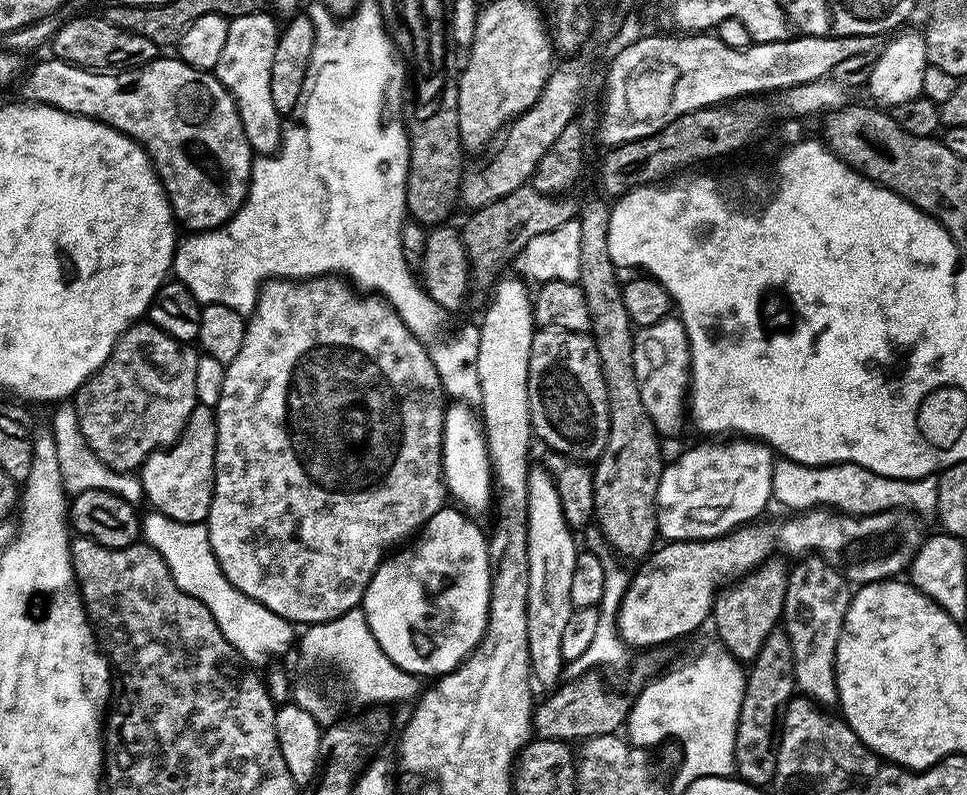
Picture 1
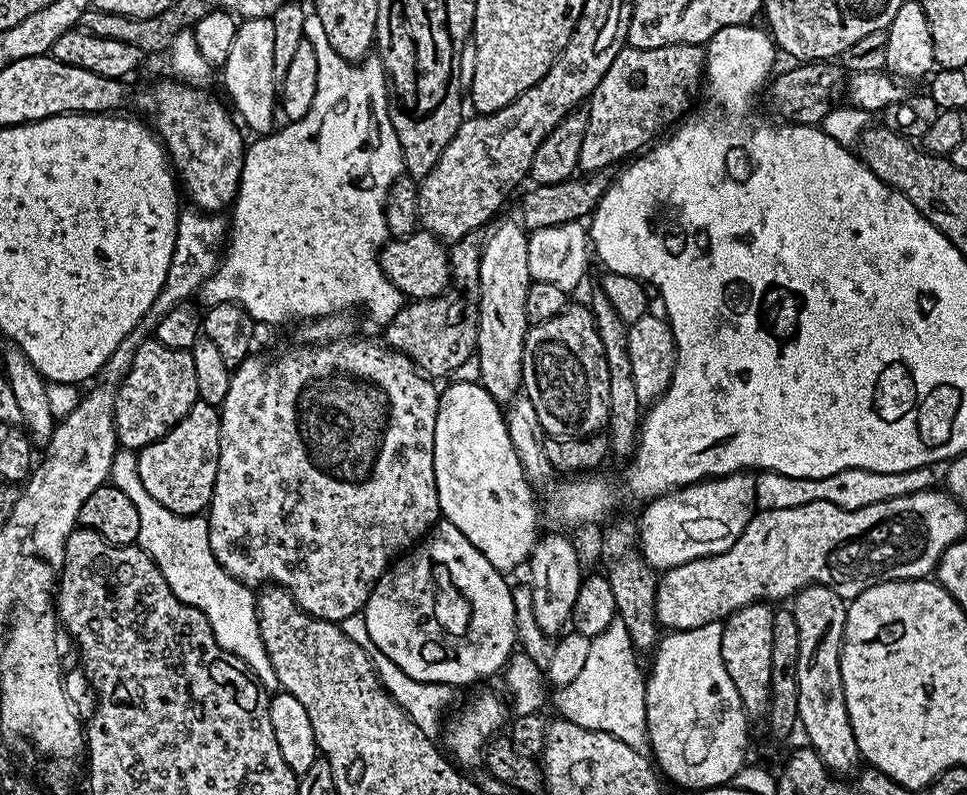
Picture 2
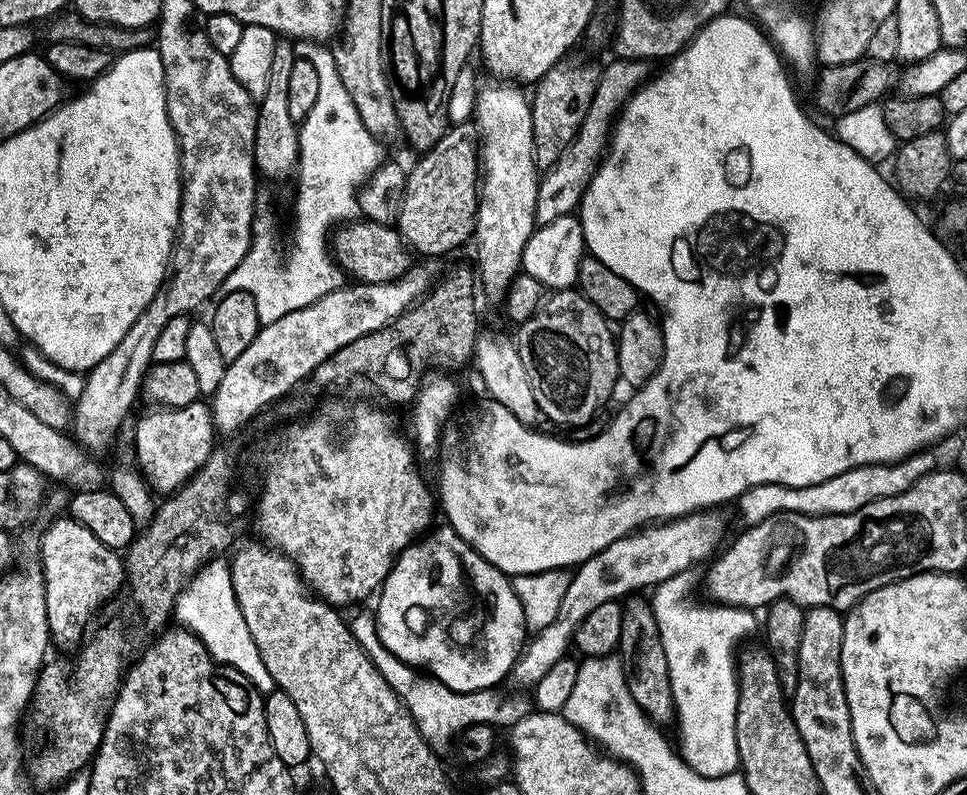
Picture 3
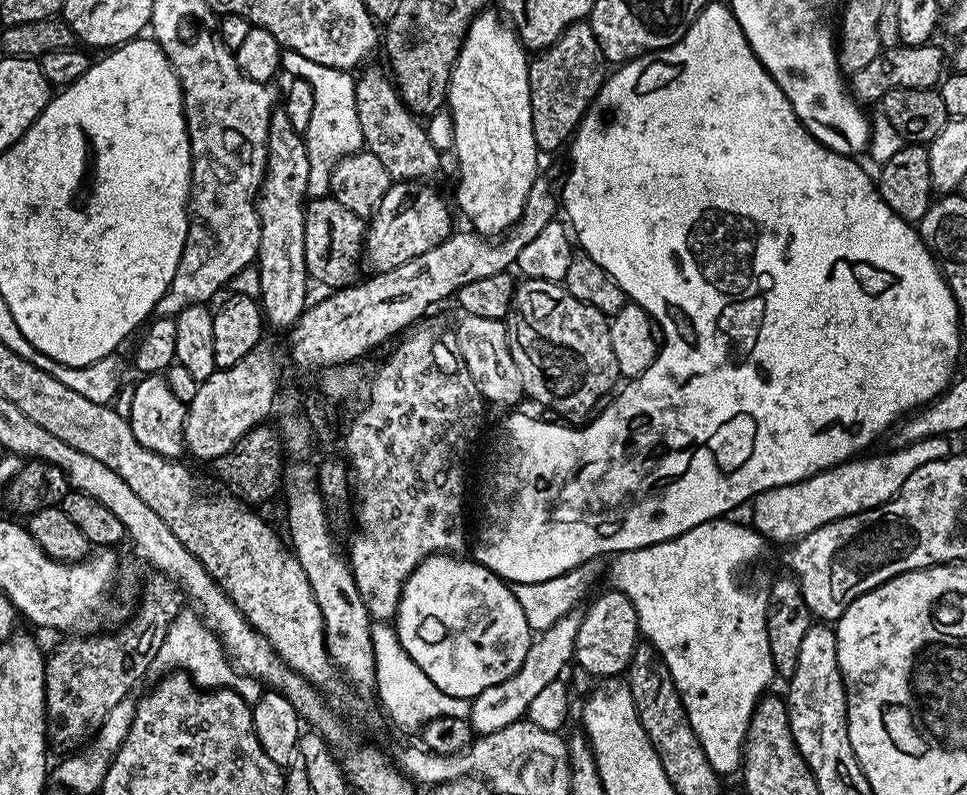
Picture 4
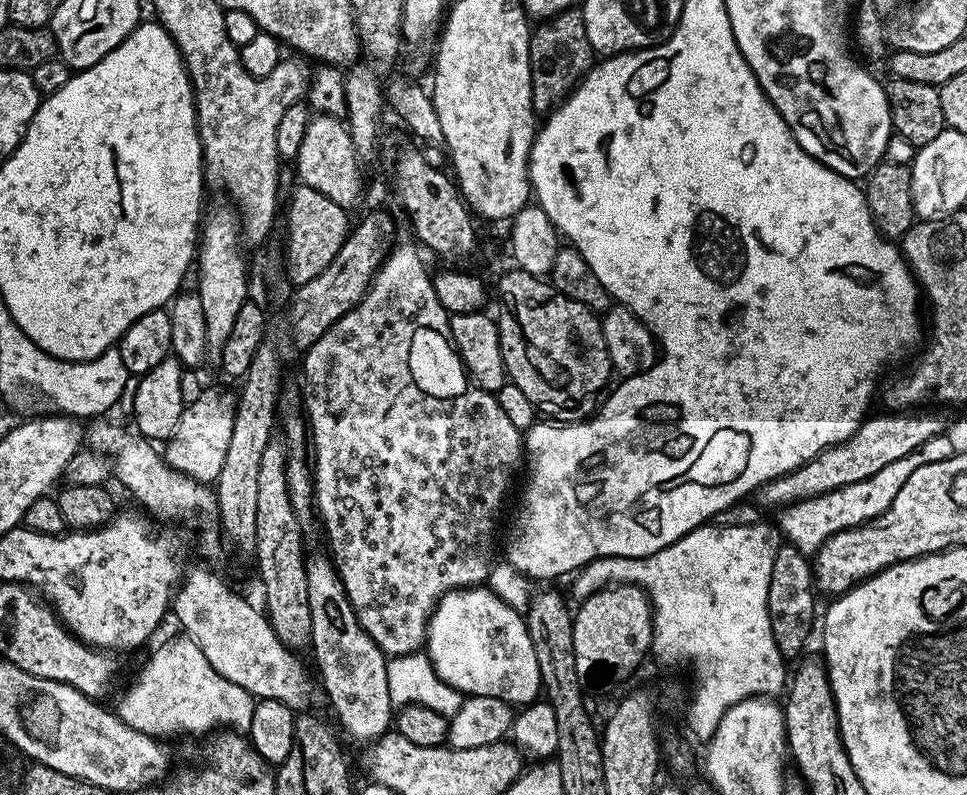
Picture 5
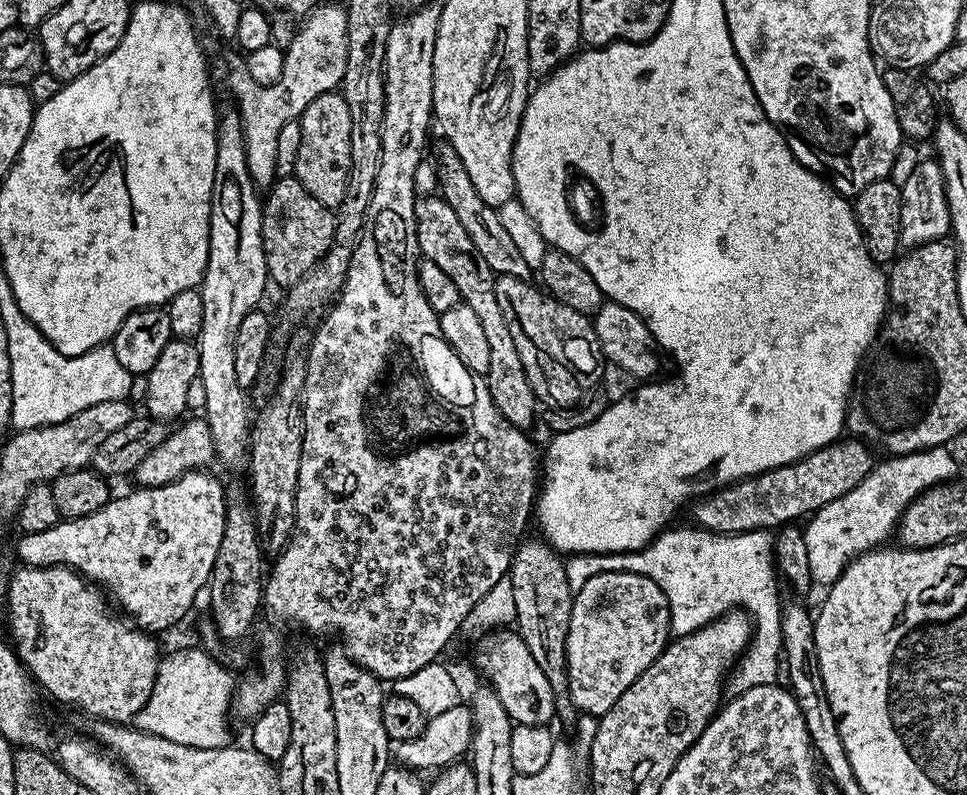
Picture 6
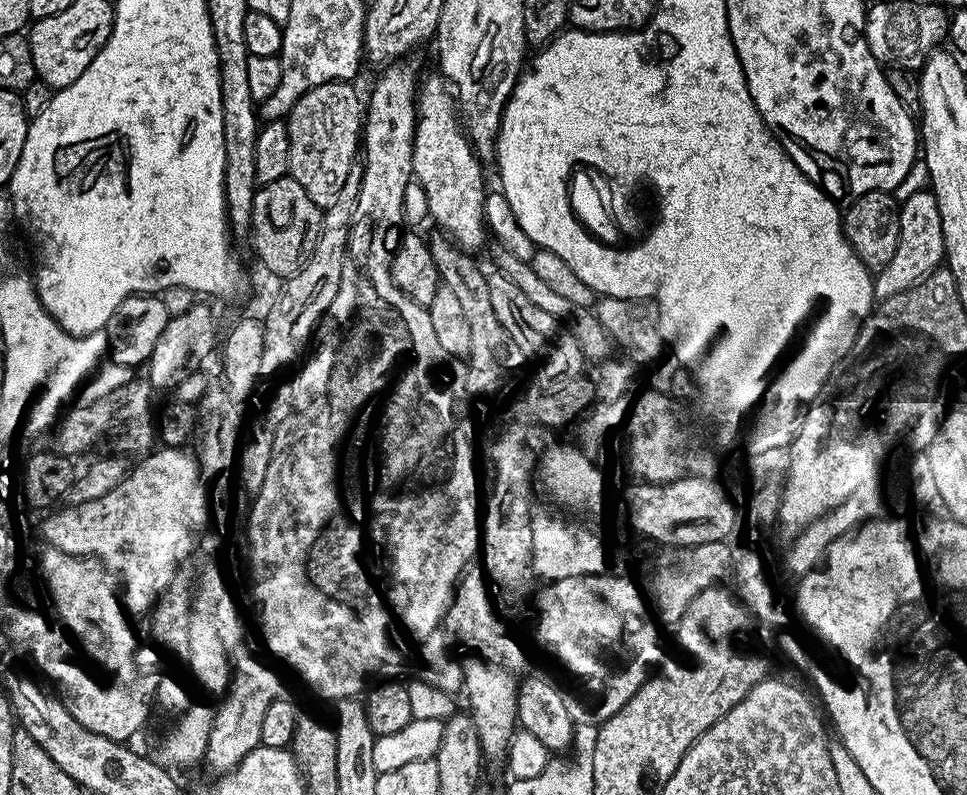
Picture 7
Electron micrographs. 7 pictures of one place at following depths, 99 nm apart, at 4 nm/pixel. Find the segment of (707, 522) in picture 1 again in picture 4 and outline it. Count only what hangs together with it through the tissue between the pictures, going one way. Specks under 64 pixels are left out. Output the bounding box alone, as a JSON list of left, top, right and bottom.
[467,610,581,736]

